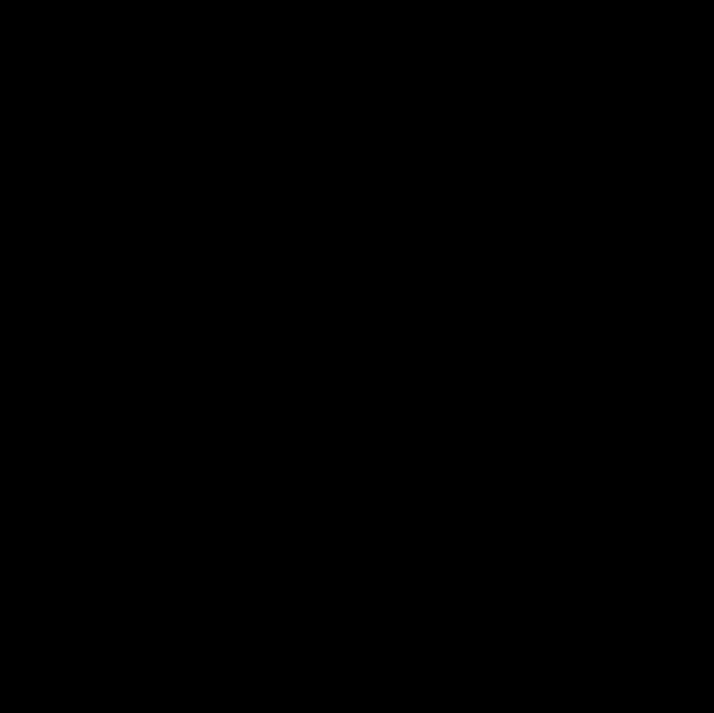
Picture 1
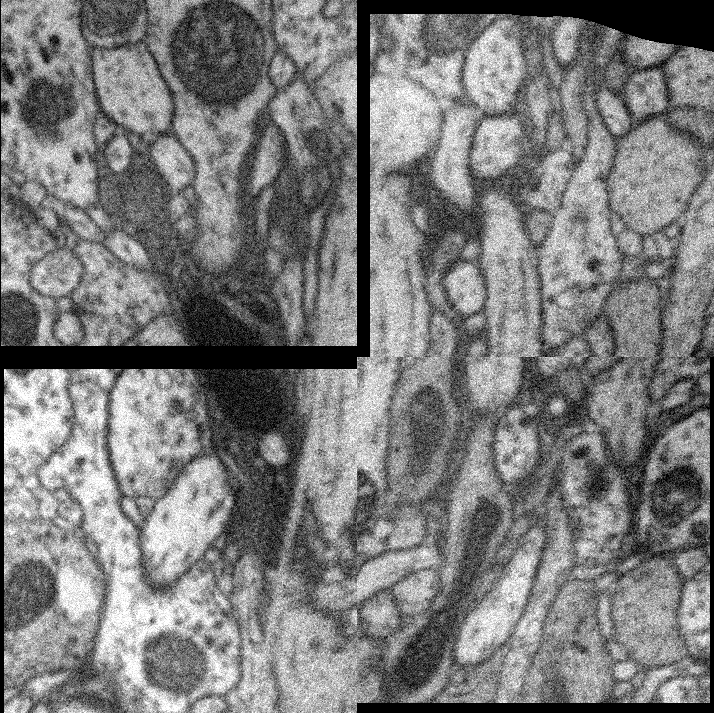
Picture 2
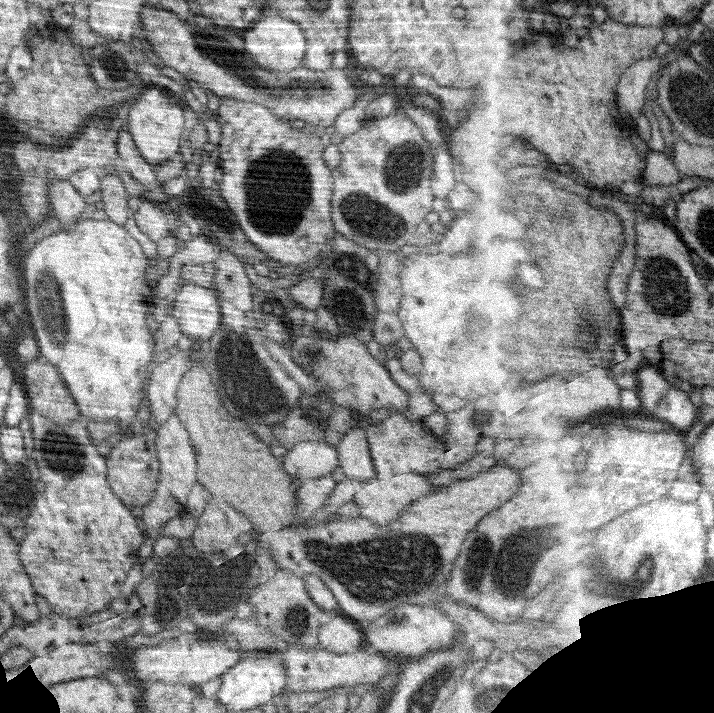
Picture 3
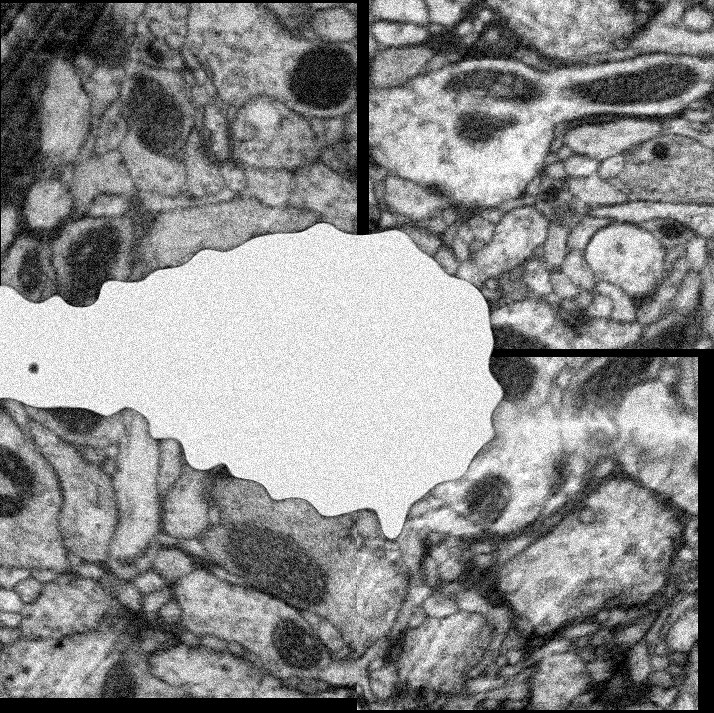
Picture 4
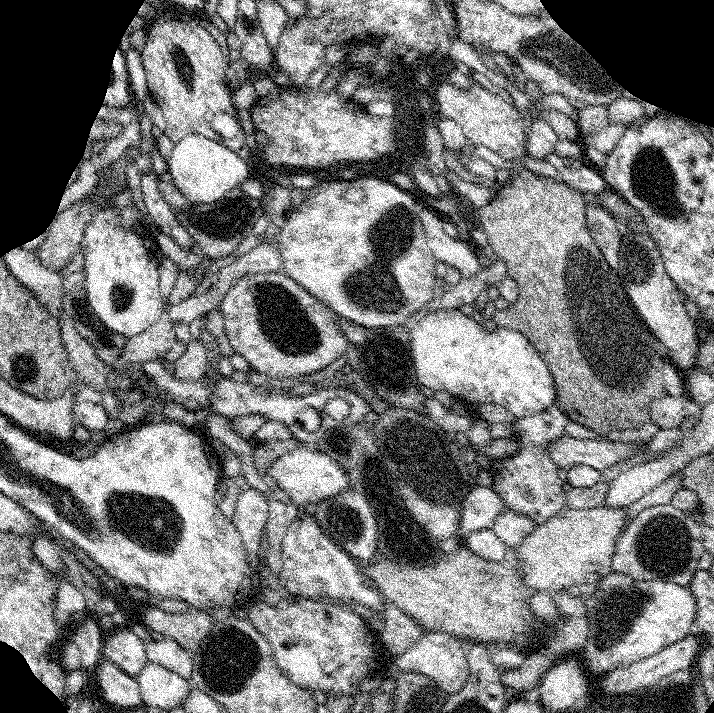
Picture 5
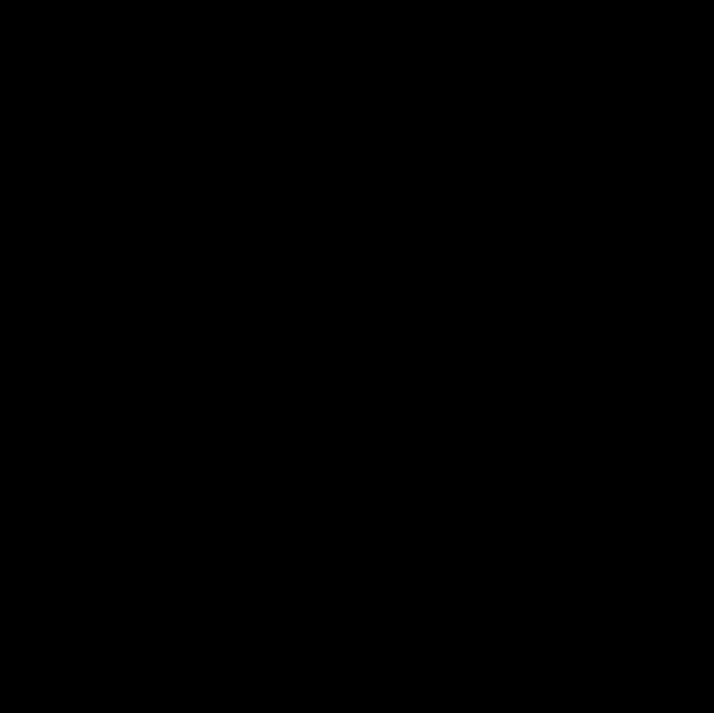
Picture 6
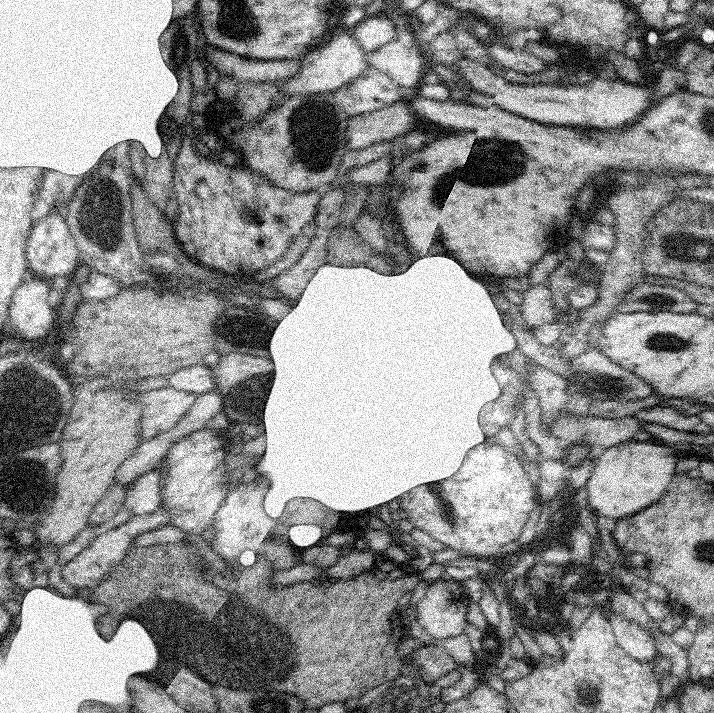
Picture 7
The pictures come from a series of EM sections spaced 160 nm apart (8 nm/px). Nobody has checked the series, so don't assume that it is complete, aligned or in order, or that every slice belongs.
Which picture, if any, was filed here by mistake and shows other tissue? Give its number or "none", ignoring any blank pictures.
2

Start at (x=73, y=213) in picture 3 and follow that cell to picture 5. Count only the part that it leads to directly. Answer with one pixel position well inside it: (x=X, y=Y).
(x=51, y=417)

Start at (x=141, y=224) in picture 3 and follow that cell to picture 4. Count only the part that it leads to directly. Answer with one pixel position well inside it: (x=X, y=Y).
(x=515, y=238)

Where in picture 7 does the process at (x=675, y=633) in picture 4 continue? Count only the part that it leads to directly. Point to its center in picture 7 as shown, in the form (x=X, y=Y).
(x=633, y=639)

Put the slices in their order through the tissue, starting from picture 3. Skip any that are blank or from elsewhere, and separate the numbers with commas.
3, 4, 5, 7

